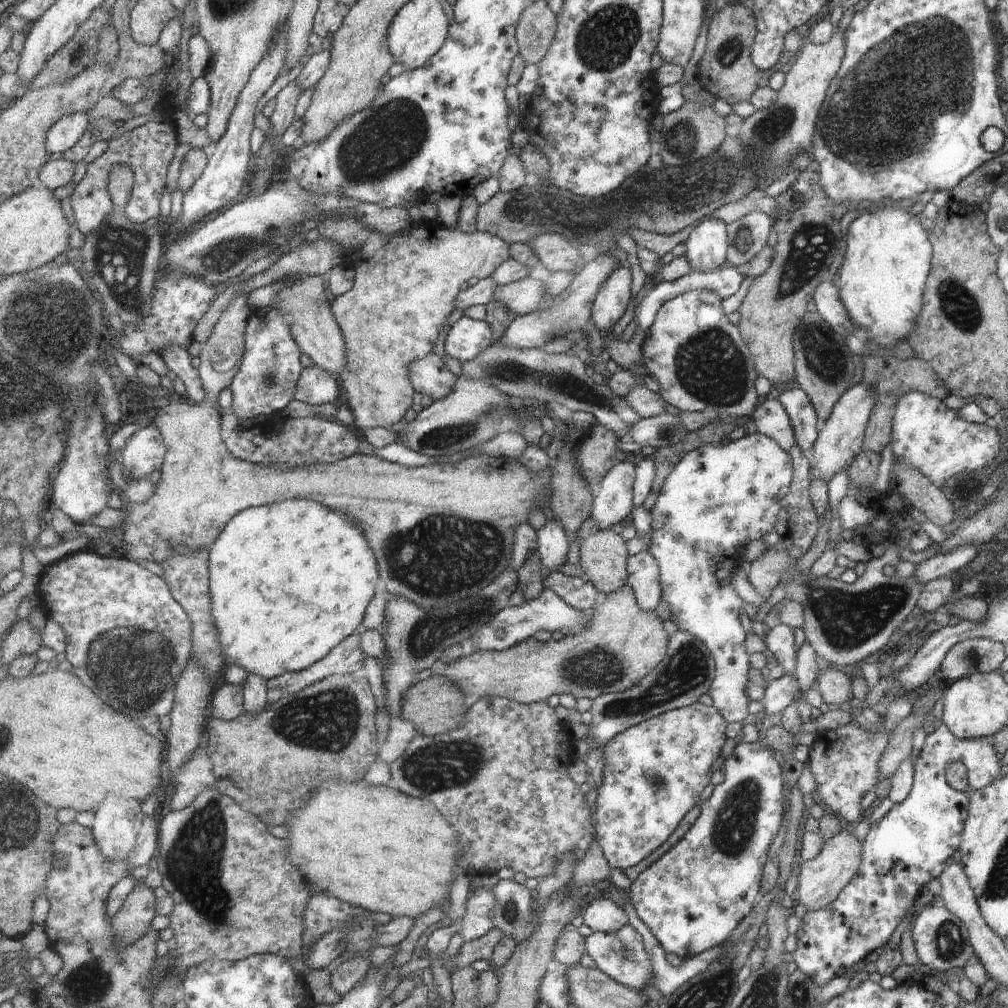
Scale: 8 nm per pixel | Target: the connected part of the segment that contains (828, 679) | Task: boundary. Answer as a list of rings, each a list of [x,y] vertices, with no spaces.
[[[821,662],[815,687],[821,692],[824,703],[839,708],[853,698],[852,683],[844,672],[834,669],[834,666]]]

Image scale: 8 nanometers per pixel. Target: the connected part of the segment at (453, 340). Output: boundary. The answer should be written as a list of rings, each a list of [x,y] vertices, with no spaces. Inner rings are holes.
[[[462,317],[449,332],[447,354],[463,364],[468,364],[484,354],[496,341],[498,337],[490,322]]]

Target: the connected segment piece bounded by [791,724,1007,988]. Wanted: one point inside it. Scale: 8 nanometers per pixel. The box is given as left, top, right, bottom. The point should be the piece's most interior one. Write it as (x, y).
(904, 851)

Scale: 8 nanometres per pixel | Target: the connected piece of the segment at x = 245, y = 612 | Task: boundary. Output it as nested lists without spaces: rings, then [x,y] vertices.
[[[292,498],[292,500],[278,502],[277,504],[253,507],[238,514],[229,525],[225,526],[224,532],[213,545],[211,552],[212,597],[215,601],[214,613],[216,614],[218,630],[220,630],[220,638],[222,638],[220,642],[224,646],[224,656],[228,658],[230,666],[238,664],[248,674],[260,674],[266,680],[273,680],[290,672],[309,670],[316,662],[321,662],[338,646],[341,646],[342,642],[360,632],[370,606],[373,604],[374,598],[377,597],[378,582],[382,578],[378,556],[370,544],[368,534],[361,530],[357,520],[352,515],[342,513],[342,510],[332,510],[325,503],[305,500],[304,498]]]

